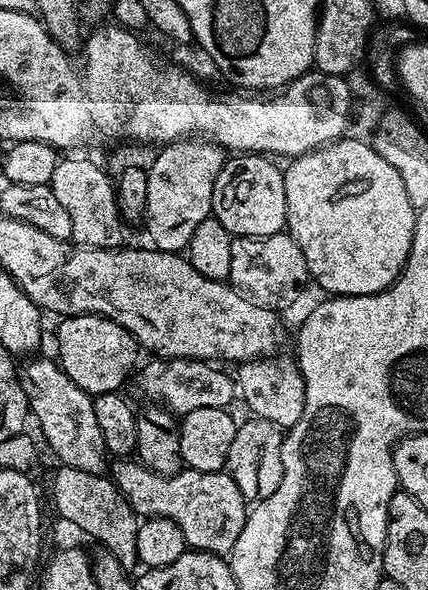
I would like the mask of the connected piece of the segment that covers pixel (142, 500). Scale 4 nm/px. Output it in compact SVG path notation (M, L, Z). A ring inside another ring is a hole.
M119 458L110 465L110 479L115 481L115 485L121 490L121 494L133 506L135 515L140 518L149 516L164 516L170 520L175 520L177 526L181 526L181 534L185 534L185 542L188 549L196 552L212 552L214 556L226 557L233 550L237 542L237 534L247 521L249 502L237 490L237 482L233 482L230 472L202 472L184 467L183 471L176 476L159 476L156 472L151 472L144 464L140 464L135 458Z

